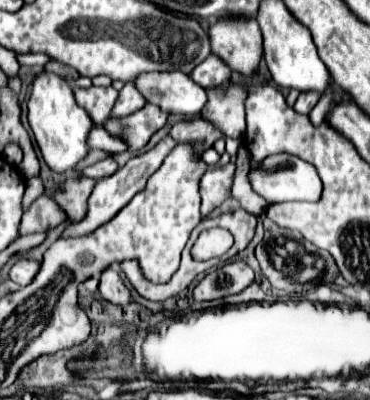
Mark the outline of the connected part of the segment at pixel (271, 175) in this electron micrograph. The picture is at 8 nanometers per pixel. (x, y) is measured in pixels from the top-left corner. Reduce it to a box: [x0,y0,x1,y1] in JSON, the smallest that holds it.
[250,153,322,203]

